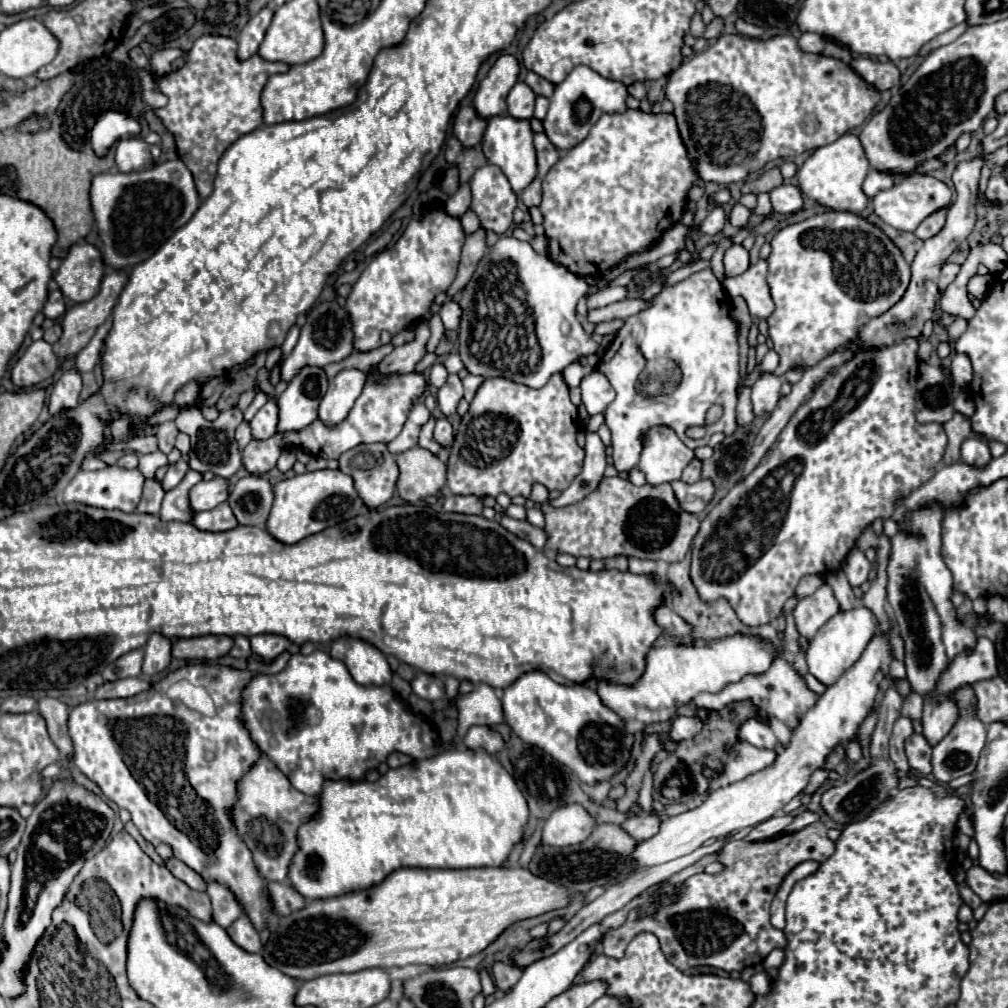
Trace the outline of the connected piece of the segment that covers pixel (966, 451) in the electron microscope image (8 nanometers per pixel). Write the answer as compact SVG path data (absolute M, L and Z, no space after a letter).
M970 438L966 440L966 444L962 444L962 458L966 460L966 464L988 464L992 460L992 454L990 454L990 448L984 440L980 438Z

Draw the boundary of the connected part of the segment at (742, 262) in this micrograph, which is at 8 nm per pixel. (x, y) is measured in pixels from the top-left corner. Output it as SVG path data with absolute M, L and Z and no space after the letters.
M732 244L724 252L726 276L738 276L738 274L746 272L748 266L750 266L750 256L748 256L748 250L742 244Z

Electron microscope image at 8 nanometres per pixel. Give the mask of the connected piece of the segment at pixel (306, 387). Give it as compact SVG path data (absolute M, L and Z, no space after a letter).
M304 368L298 376L288 382L288 388L278 396L280 420L278 432L298 432L316 420L316 410L326 394L328 378L322 368Z

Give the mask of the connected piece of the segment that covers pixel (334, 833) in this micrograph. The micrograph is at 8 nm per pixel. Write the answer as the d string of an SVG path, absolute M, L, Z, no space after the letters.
M446 750L434 758L428 760L420 760L396 770L388 770L380 780L376 782L326 782L326 788L320 796L320 812L314 820L302 824L302 828L298 830L298 842L300 842L300 850L292 860L292 868L290 868L290 882L292 886L306 896L308 900L316 900L316 898L332 898L332 896L342 896L342 894L350 894L350 892L358 892L358 890L366 890L372 886L382 884L382 880L386 880L386 876L390 876L390 872L398 870L398 868L482 868L482 866L502 866L506 862L506 858L510 856L512 848L522 840L524 836L524 828L528 824L528 802L522 796L522 792L518 790L514 778L506 772L506 768L500 764L498 758L490 756L486 750Z

